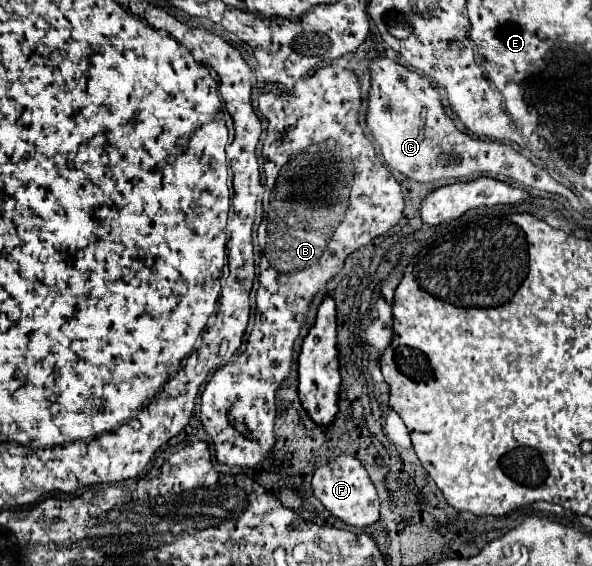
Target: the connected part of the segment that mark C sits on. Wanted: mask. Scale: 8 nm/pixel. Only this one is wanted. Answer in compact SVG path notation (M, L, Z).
M375 58L371 62L371 94L367 110L367 126L381 148L385 162L417 182L465 182L477 174L503 174L525 188L553 192L565 198L575 194L555 182L543 168L515 152L509 144L471 138L461 132L445 114L437 88L421 74L397 64L391 58Z

